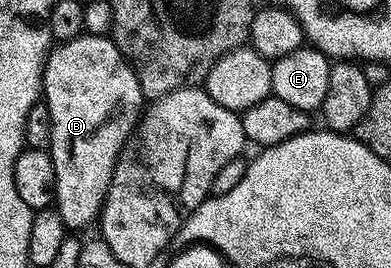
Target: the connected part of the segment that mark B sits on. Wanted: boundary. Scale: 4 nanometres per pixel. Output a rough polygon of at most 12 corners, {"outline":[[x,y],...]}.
{"outline":[[108,35],[44,60],[54,209],[99,216],[146,100]]}

